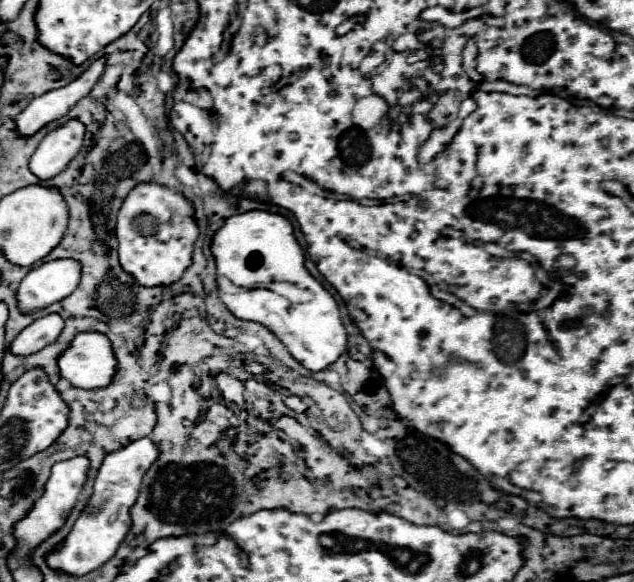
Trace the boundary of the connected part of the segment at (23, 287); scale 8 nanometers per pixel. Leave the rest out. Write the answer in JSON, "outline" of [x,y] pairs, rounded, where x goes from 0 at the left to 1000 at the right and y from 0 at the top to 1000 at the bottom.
{"outline":[[[90,445],[49,462],[27,497],[33,538],[46,541],[109,510],[125,490],[125,476],[128,455],[115,445]]]}

